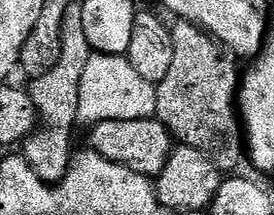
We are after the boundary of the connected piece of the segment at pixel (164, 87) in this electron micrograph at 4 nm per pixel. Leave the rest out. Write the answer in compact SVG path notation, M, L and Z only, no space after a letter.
M180 20L171 27L174 40L174 61L170 64L166 80L155 83L156 112L155 117L179 145L198 148L222 172L236 172L240 161L246 158L246 138L242 133L242 122L238 117L238 70L237 63L226 53L223 46L201 26Z

